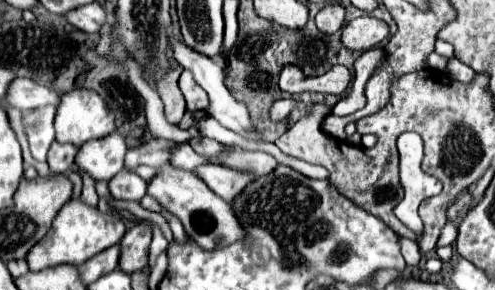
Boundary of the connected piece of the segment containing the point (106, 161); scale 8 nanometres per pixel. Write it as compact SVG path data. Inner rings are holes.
M114 131L104 139L84 143L76 153L74 165L94 181L110 181L120 169L124 169L126 151L124 137Z

